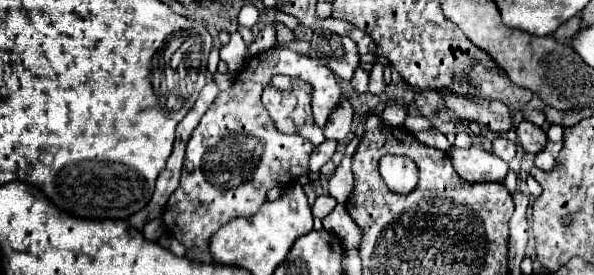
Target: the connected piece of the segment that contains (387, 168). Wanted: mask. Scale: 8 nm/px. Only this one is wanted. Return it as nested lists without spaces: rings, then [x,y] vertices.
[[[386,155],[379,160],[385,184],[397,194],[409,194],[417,186],[417,164],[407,156]]]

